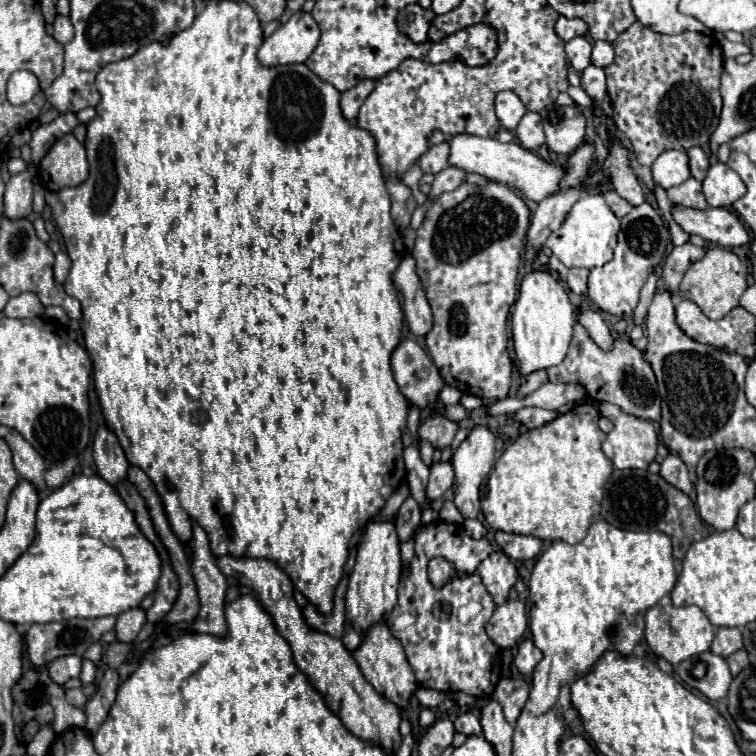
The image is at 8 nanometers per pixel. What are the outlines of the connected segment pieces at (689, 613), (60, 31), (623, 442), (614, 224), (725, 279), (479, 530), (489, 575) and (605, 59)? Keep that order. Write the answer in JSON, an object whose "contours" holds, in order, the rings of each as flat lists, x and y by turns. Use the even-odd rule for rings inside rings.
{"contours":[[[653,606,647,610,645,614,645,622,647,622,647,628,645,628,645,640,649,644,649,648,665,658,667,662,671,662,673,666,677,666,679,662,695,656,695,654,701,654,701,652,707,652,709,646,711,646,711,640,713,640,713,626,711,622,707,620,707,616,703,614,701,608,695,608,695,606,681,606,681,608,675,608,675,606]],[[57,16,55,24,53,24,53,38,61,44,67,44,73,38,73,24,67,16]],[[607,402,599,404,599,412,601,412,601,416,609,418,615,424,615,428,607,434,607,438,603,442,603,452,615,464,615,468,619,468,619,470,625,470,625,468,647,468,657,456,657,442,659,442,653,424,647,422,647,420,629,416,619,406,607,404]],[[583,194,571,208,569,216,561,224,559,230,555,230,547,238,547,246,553,250,553,254,567,266,577,268,595,268,603,266,613,258,613,251,617,245,619,233,619,220,609,210,607,202,601,194]],[[717,246,709,248,701,260,691,264,681,282,681,298,695,302,707,318,719,320,739,306,739,298,745,292,745,288,747,288,747,266,731,250]],[[465,520,463,526,465,526,465,532,472,538,483,538,485,536,485,526,479,520]],[[501,550,491,552,477,568,483,584,487,586,487,590,491,592,491,596,495,598,497,604,507,600,509,590,513,588,515,580,517,580,517,568,515,564,509,560,507,554,503,554]],[[599,40,599,42,595,42,595,44,593,44,591,64,599,66,599,68,605,68,605,66,609,66,609,64,613,62,613,56,615,56,615,52,613,52,613,46,611,46,609,42,603,42,603,40]]]}

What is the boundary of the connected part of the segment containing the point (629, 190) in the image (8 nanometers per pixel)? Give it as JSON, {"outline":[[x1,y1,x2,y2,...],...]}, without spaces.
{"outline":[[619,142,611,144,609,158,605,160,605,170,609,172,609,178,611,178,615,192,623,200,627,200,631,206,639,206,639,204,645,202,643,190,641,190,631,166,629,166,627,150]]}

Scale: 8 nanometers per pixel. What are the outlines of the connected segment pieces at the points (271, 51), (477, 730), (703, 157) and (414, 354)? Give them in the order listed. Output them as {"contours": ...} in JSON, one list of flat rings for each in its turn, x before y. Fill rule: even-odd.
{"contours":[[[299,10,263,42,257,56,263,66,305,62,315,50,319,36,321,32,313,16]],[[465,712,465,714,461,714,457,720,455,720,455,730,457,732,463,732,463,734,467,734,467,736,471,736,471,734,481,734,481,724,479,718,477,718,477,714,475,712]],[[691,148,689,152,689,166,691,166,691,176,695,180,703,180,707,176,709,168,709,156,701,148]],[[403,338,399,342,391,354,391,370,395,382,399,384,399,392,411,406,425,410,429,404,437,402,443,378,433,360,415,340]]]}

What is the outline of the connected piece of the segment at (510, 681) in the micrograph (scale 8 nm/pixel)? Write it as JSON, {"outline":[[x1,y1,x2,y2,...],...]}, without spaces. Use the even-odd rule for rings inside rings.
{"outline":[[521,676,501,678,495,692,491,694,503,706,503,714,511,726,515,726,517,716,521,714,527,698,529,698,529,684]]}

